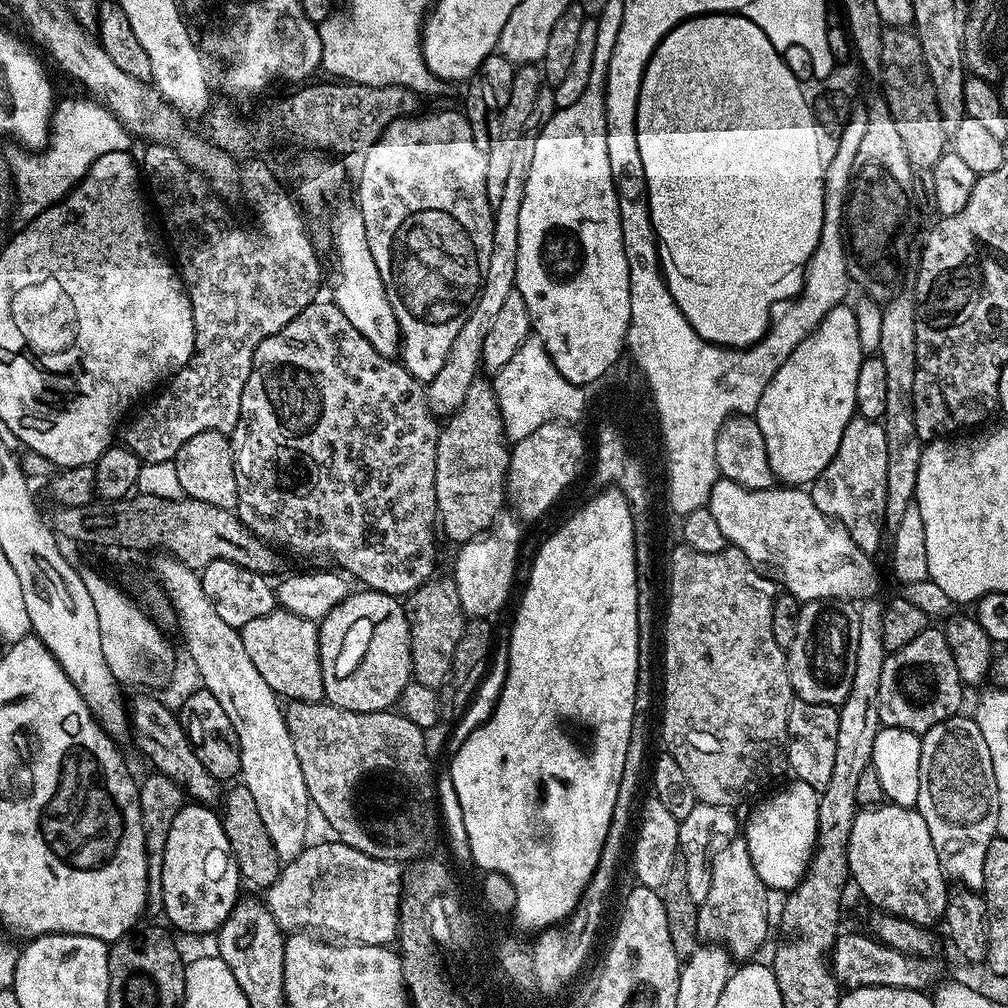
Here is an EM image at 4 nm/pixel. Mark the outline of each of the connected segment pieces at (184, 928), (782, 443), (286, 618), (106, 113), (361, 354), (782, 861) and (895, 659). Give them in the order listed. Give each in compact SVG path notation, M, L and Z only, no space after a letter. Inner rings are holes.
M199 802L185 803L178 814L174 814L174 822L170 822L170 834L166 834L166 850L162 862L162 912L168 915L169 922L180 932L215 933L222 922L226 922L230 910L242 896L240 871L232 857L230 842L226 842L221 817L217 813L215 816L212 811L211 807Z
M840 303L822 318L818 329L806 337L782 362L758 402L754 413L758 430L762 430L762 438L766 438L770 470L781 485L811 485L818 474L822 474L822 470L830 466L838 450L838 442L842 442L842 430L846 430L846 422L857 415L854 385L858 383L858 370L865 354L859 346L855 307L847 306L847 303Z
M277 607L275 612L253 618L240 629L242 646L250 654L250 662L258 669L258 674L266 678L266 686L276 692L277 697L291 702L319 704L324 700L322 682L322 662L320 661L320 629L317 621L307 620L285 608Z
M61 99L57 103L52 114L52 131L43 150L25 150L16 146L13 152L7 153L8 169L12 171L14 216L20 222L38 218L38 214L51 204L63 200L87 174L88 167L100 157L107 140L120 140L119 147L124 150L133 147L133 137L112 111L95 99L83 99Z
M317 298L306 306L293 321L286 323L277 333L270 334L254 350L253 366L242 390L240 421L230 435L232 450L236 453L238 482L238 504L234 511L250 531L277 549L285 553L293 552L296 556L305 556L308 560L329 560L332 563L329 565L343 570L349 577L357 576L364 583L361 585L365 589L407 598L433 579L435 573L432 572L436 568L437 529L434 525L437 523L438 513L434 470L442 424L428 405L425 385L415 380L397 359L378 354L378 350L374 350L374 346L370 346L370 342L362 338L362 334L358 334L354 326L350 326L346 314L338 310L335 302L324 299Z
M793 779L791 783L781 792L774 793L769 800L761 799L761 804L749 814L748 825L742 828L742 838L748 844L750 862L754 862L758 878L762 878L770 890L776 891L777 888L780 894L795 888L807 872L818 834L820 792L798 779Z
M929 626L906 646L895 649L886 658L882 666L882 682L878 686L878 714L880 722L886 728L901 728L917 734L930 730L930 726L938 726L938 722L948 720L961 711L964 704L966 685L960 680L958 669L954 667L954 654L946 642L943 631L939 627Z

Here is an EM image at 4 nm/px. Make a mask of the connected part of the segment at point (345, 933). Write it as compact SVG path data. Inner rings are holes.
M329 838L325 844L309 843L280 869L280 876L266 890L270 914L285 933L312 930L316 919L328 920L328 928L340 942L387 947L399 937L401 865L375 860L362 850Z

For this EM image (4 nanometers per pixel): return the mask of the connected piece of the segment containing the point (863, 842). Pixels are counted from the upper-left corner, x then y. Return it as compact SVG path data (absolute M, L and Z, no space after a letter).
M891 802L861 807L850 830L848 871L851 883L857 884L861 894L877 909L895 916L903 916L912 923L925 926L935 925L935 920L936 923L943 921L944 908L948 905L950 895L950 884L938 862L934 842L930 842L930 830L926 830L926 818L922 818L922 814L915 808L903 808Z

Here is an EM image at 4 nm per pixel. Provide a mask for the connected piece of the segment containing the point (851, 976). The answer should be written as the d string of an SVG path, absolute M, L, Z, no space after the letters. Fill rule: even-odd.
M848 932L837 936L830 953L830 967L836 976L836 983L845 989L854 988L905 988L918 994L927 993L941 983L939 959L908 956L888 945L881 944L871 935Z

